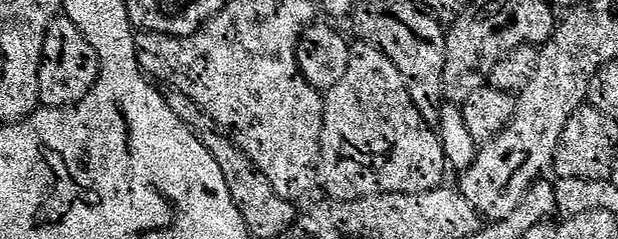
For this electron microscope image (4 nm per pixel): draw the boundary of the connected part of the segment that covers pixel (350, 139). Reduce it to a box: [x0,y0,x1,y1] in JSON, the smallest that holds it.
[322,42,420,202]

